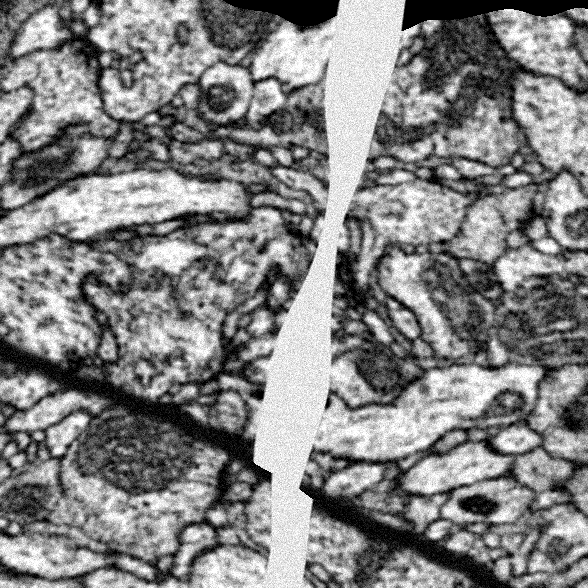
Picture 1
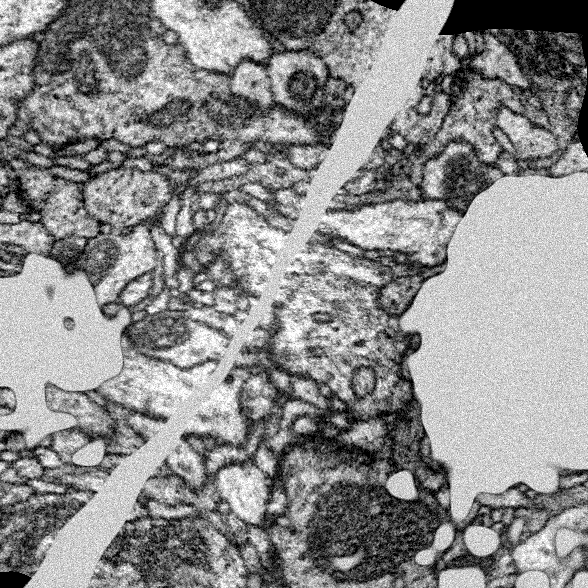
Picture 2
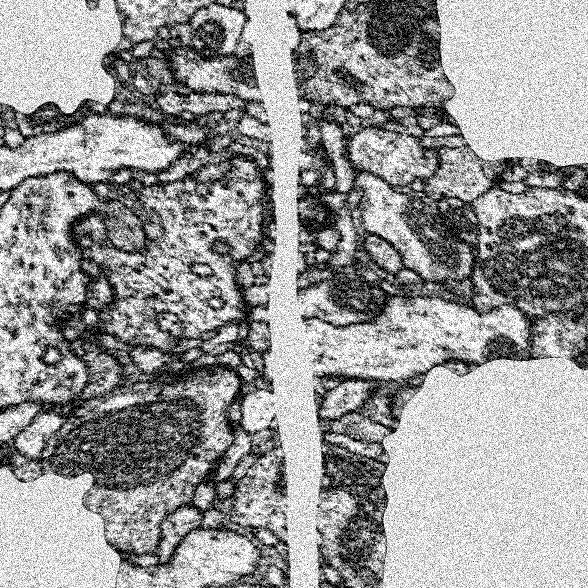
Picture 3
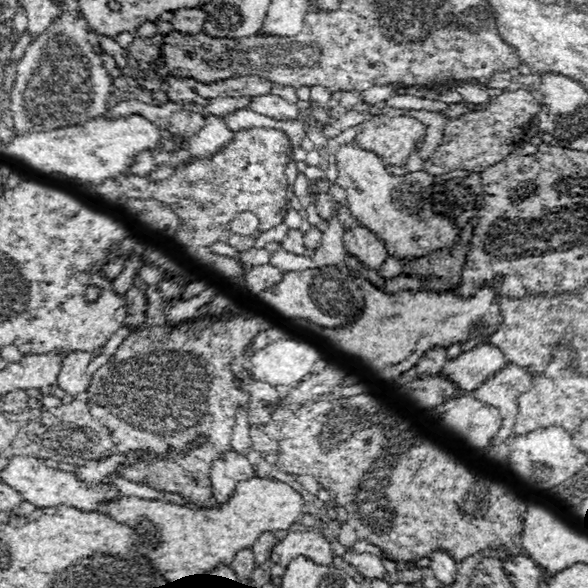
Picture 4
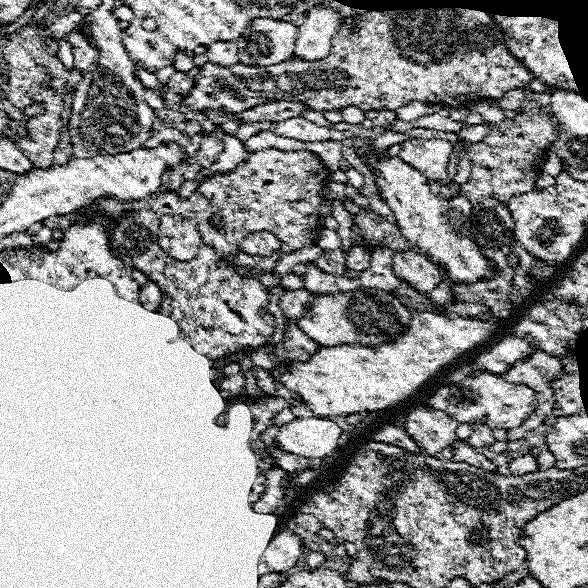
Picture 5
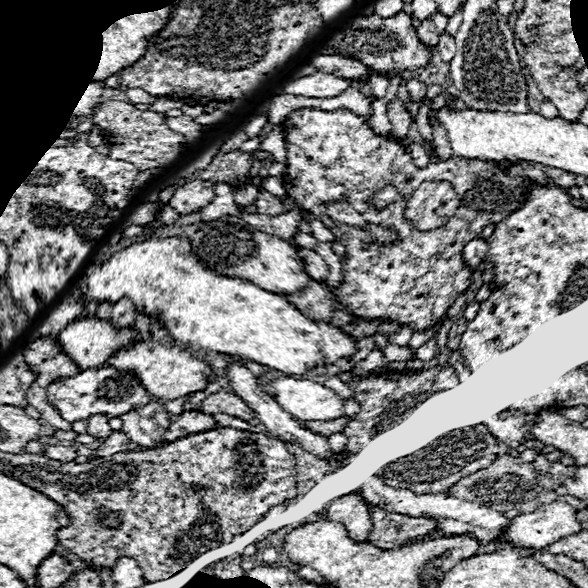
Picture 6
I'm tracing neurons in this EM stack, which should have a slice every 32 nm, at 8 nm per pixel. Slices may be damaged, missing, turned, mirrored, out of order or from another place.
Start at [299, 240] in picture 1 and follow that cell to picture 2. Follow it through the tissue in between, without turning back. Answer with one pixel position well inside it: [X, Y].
[295, 276]

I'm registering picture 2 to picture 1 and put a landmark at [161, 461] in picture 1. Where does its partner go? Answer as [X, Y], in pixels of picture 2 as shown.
[342, 550]

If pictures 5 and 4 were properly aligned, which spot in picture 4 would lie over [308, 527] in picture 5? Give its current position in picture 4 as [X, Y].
[305, 487]

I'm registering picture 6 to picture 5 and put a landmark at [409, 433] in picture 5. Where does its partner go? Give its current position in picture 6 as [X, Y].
[164, 423]

